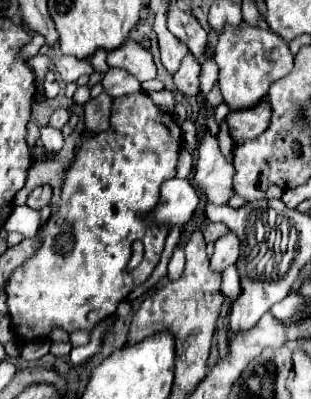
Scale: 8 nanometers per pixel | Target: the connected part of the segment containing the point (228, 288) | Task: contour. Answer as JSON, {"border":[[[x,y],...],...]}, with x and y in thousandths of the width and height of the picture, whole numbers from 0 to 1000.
{"border":[[[756,664],[727,674],[727,682],[714,687],[714,747],[720,757],[740,767],[772,737],[778,737],[778,717],[772,717],[772,692],[765,692],[765,677]]]}

